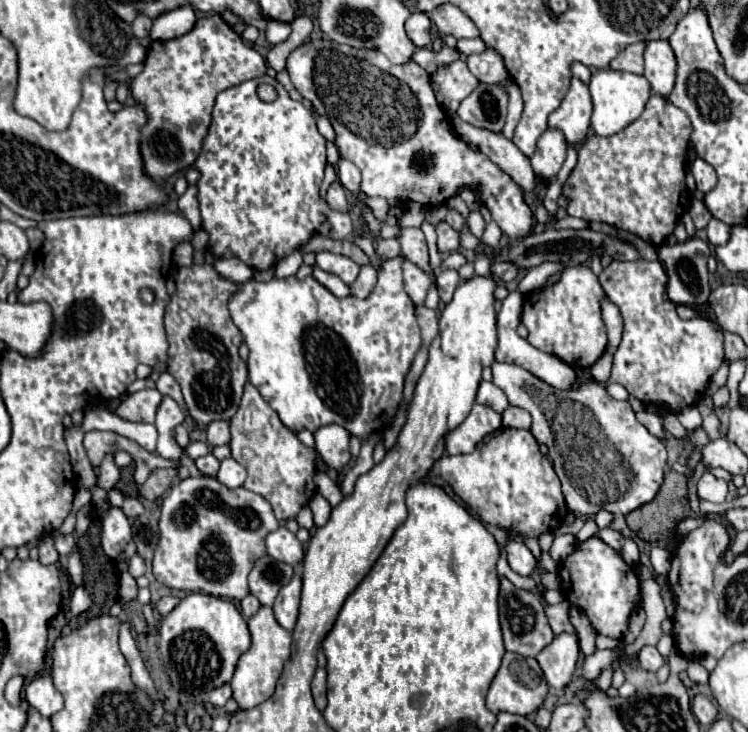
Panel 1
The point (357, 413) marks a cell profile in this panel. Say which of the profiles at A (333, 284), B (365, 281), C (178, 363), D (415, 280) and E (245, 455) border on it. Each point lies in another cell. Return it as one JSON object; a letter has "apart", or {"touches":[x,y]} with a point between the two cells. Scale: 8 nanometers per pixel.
{"A":{"touches":[327,288]},"B":{"touches":[371,289]},"C":{"touches":[231,317]},"D":{"touches":[404,286]},"E":{"touches":[271,407]}}

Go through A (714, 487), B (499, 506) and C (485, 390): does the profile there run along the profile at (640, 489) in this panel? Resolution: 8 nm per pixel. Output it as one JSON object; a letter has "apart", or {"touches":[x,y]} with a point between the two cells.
{"A":"apart","B":{"touches":[559,482]},"C":{"touches":[501,390]}}

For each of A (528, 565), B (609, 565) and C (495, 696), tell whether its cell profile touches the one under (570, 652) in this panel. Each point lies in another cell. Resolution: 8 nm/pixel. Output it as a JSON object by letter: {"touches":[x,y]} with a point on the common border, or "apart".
{"A":"apart","B":"apart","C":{"touches":[543,673]}}

